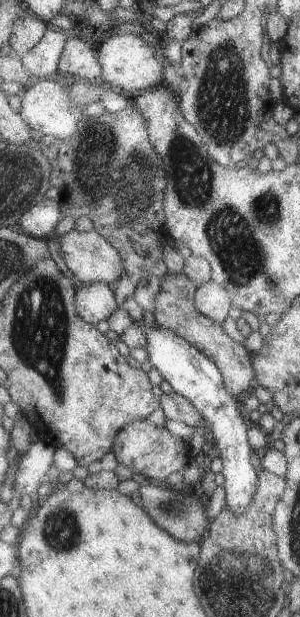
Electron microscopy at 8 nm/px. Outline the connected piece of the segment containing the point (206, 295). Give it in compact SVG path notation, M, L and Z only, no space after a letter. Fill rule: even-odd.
M213 280L197 289L195 301L200 313L220 324L229 318L230 307L233 307L232 292Z

